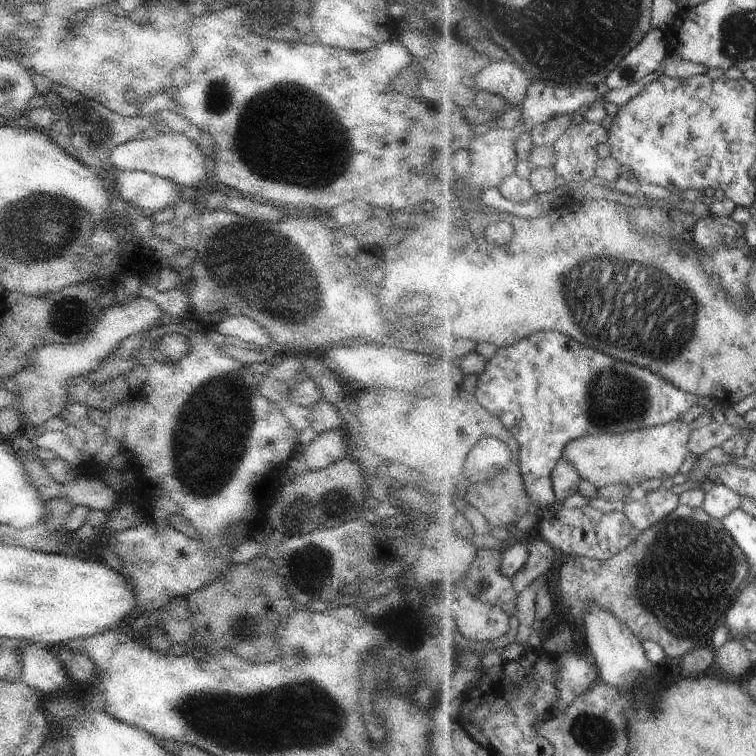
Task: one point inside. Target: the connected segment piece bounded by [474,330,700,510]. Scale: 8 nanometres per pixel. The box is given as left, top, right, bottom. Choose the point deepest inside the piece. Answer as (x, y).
(541, 387)

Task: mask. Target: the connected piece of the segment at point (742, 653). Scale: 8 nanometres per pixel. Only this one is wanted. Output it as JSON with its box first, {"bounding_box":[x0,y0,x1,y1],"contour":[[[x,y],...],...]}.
{"bounding_box":[718,637,755,682],"contour":[[[730,637],[718,652],[718,666],[729,680],[742,682],[755,666],[753,653],[744,646],[741,637]]]}

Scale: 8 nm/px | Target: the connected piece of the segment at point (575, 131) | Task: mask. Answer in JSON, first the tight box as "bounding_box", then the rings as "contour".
{"bounding_box":[554,120,610,182],"contour":[[[586,120],[578,126],[572,126],[558,142],[554,145],[556,150],[556,166],[554,169],[562,178],[566,178],[567,182],[574,179],[586,179],[590,176],[597,176],[597,162],[600,159],[598,149],[603,144],[610,142],[610,131],[608,123]]]}

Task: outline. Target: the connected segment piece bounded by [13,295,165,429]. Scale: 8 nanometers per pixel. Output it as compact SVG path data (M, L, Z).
M139 295L132 302L112 306L106 309L100 322L92 328L92 332L80 342L68 344L44 344L32 350L29 363L16 373L16 382L25 414L25 421L39 428L48 422L49 418L61 416L69 404L70 384L76 376L84 376L106 360L108 355L116 354L120 342L128 336L146 333L160 322L160 317L165 314L160 305L146 296Z

